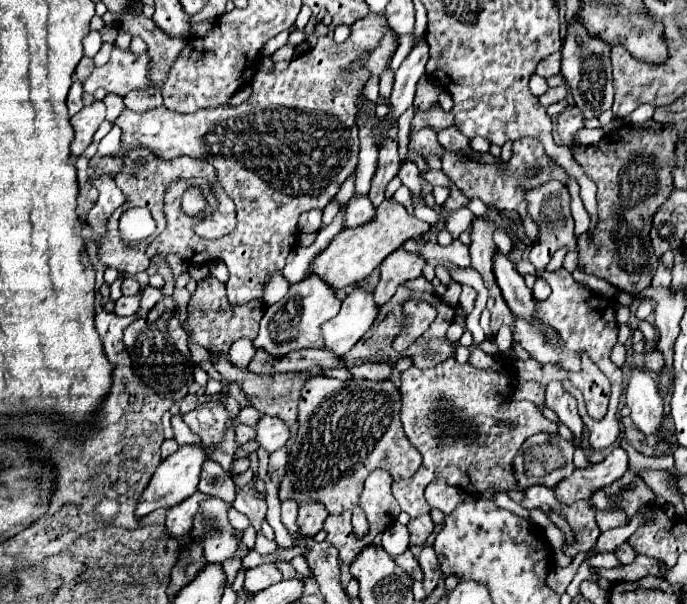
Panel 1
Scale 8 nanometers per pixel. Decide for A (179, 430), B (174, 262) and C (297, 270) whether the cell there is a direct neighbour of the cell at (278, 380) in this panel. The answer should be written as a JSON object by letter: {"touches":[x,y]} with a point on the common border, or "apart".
{"A":"apart","B":"apart","C":"apart"}

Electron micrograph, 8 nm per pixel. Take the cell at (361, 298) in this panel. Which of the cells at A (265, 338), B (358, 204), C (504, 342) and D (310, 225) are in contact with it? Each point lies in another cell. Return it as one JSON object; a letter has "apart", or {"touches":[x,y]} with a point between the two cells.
{"A":{"touches":[326,322]},"B":"apart","C":"apart","D":"apart"}

